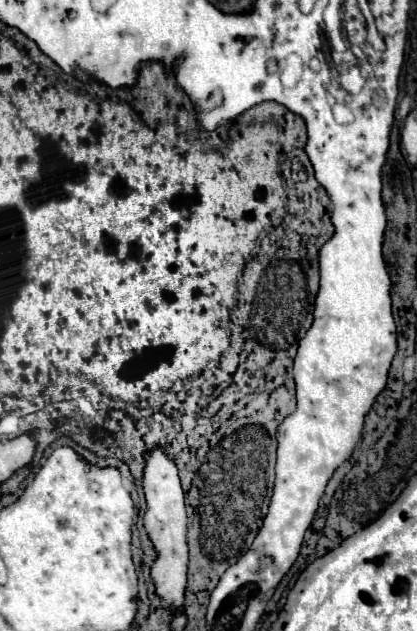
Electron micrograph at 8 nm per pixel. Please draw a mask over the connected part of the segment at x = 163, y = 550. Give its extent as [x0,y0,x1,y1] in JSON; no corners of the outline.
[143,449,187,607]

